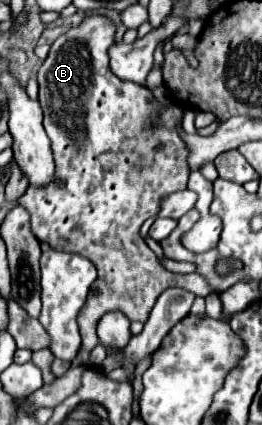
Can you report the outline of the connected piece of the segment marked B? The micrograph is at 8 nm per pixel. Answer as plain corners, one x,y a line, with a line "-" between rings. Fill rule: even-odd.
102,16
86,18
80,26
70,28
66,34
62,34
62,36
52,44
48,58
42,62
42,66
38,68
38,74
36,74
38,86
40,86
38,102
40,102
40,108
42,108
42,114
44,114
44,130
46,130
46,134
48,134
48,138
50,138
50,144
52,144
52,156
54,156
54,162
56,162
56,174
54,174
52,184
48,184
46,188
28,188
26,194
18,200
18,204
24,206
26,212
30,214
30,230
32,230
32,234
34,234
40,242
48,242
54,250
60,250
60,252
72,252
72,254
80,254
80,256
82,256
82,254
84,254
84,256
90,256
90,260
94,262
94,266
96,266
96,270
98,270
98,278
94,280
94,284
92,284
92,288
90,288
90,292
88,292
88,300
86,300
86,304
84,304
80,316
76,318
76,320
78,320
78,326
80,326
80,334
82,334
80,352
78,352
78,356
76,356
76,360
72,360
72,366
70,366
70,370
68,370
64,376
56,378
56,380
54,380
52,384
48,384
48,386
44,384
40,390
36,390
36,392
30,396
28,402
34,404
34,406
38,406
38,408
56,408
56,404
64,402
66,396
70,396
72,392
76,392
76,388
80,388
80,376
84,374
84,368
90,368
90,366
92,366
92,364
88,364
88,354
90,354
90,350
98,344
96,322
100,320
100,316
102,316
104,312
108,312
108,310
118,310
118,312
124,312
124,314
128,316
130,322
144,322
144,320
148,320
148,314
150,314
150,310
152,310
156,298
158,298
166,288
170,288
170,286
180,286
180,288
190,290
190,292
194,292
196,296
202,296
202,298
206,298
208,294
212,294
212,288
208,288
208,284
204,282
204,276
200,276
198,272
194,272
194,274
174,274
174,272
168,272
168,270
160,264
160,260
156,258
156,254
148,248
148,244
138,236
138,228
144,224
144,220
150,218
150,216
156,216
156,212
160,210
160,200
162,200
162,196
168,196
168,194
172,194
172,192
178,192
178,190
184,190
184,188
186,188
186,182
188,182
188,164
186,164
188,150
186,150
184,142
180,140
178,132
174,130
174,124
176,124
178,120
182,120
182,110
180,110
178,106
170,104
168,108
164,108
164,110
160,112
160,110
158,110
158,104
154,102
154,98
152,98
152,94
150,94
148,88
144,88
144,86
140,86
140,84
132,84
132,82
128,82
128,80
120,80
118,76
114,76
112,70
110,70
110,64
108,64
108,48
110,48
112,44
114,44
114,22
110,22
108,18
102,18
-
158,112
160,112
160,122
162,122
162,126
156,128
156,130
150,130
150,128
148,128
150,116
154,116
154,114
158,114

